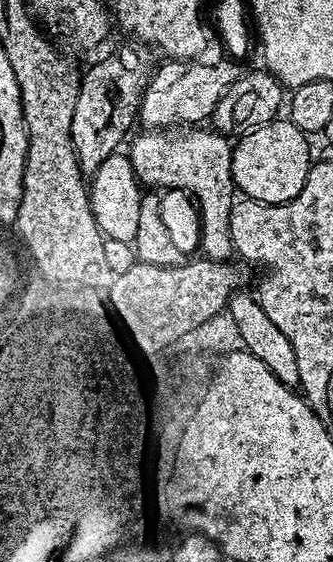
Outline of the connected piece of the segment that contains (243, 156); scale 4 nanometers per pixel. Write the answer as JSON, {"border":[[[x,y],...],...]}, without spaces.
{"border":[[[287,120],[267,122],[243,135],[232,148],[232,181],[235,189],[255,202],[282,204],[294,200],[298,192],[302,192],[302,184],[306,184],[310,165],[308,142],[309,135]]]}

